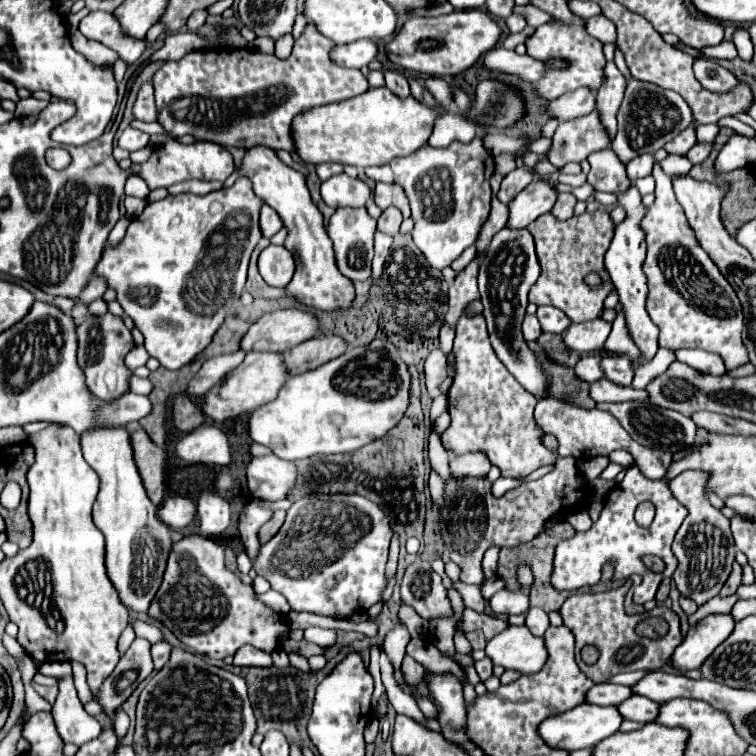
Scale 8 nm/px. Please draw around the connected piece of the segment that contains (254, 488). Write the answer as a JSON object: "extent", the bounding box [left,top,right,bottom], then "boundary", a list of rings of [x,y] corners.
{"extent":[247,454,295,500],"boundary":[[[273,454],[247,464],[247,488],[263,500],[283,500],[295,482],[295,464]]]}

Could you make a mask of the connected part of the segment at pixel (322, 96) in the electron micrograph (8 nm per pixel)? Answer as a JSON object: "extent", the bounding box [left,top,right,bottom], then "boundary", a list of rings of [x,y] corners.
{"extent":[153,24,369,154],"boundary":[[[309,24],[303,36],[295,40],[293,54],[287,60],[279,60],[273,54],[251,52],[247,48],[209,48],[189,52],[177,62],[165,62],[153,76],[159,124],[175,138],[191,134],[197,140],[215,142],[225,148],[253,148],[255,144],[263,144],[269,148],[283,148],[295,154],[291,140],[291,118],[295,114],[313,106],[353,98],[369,88],[367,78],[359,70],[341,68],[329,60],[331,48],[333,42]]]}

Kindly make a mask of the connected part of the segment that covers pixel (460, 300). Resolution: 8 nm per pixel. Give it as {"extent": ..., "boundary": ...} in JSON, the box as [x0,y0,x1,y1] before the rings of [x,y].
{"extent":[445,258,479,328],"boundary":[[[475,258],[463,272],[457,274],[455,284],[449,288],[449,312],[445,314],[445,322],[455,328],[457,320],[463,316],[463,310],[467,304],[473,300],[479,300],[479,290],[477,290],[477,268],[479,268],[479,258]]]}

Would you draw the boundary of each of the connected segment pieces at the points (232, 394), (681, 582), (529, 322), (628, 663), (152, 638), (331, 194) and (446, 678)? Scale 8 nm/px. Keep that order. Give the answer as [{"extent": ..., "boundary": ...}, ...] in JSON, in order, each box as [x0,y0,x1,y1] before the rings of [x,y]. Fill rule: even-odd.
[{"extent":[203,352,285,424],"boundary":[[[249,352],[245,360],[239,364],[239,368],[231,370],[223,384],[217,390],[207,392],[203,398],[203,414],[213,420],[215,424],[223,424],[229,418],[237,418],[241,414],[249,414],[255,408],[275,400],[279,388],[285,382],[285,366],[283,366],[283,356],[273,354],[273,352]]]},{"extent":[669,470,735,606],"boundary":[[[687,470],[675,476],[675,480],[671,480],[669,484],[675,498],[689,510],[673,542],[673,554],[679,560],[679,566],[673,572],[673,580],[679,592],[695,600],[699,606],[719,594],[719,590],[731,574],[731,564],[735,562],[735,542],[729,530],[729,520],[717,508],[713,508],[703,494],[707,480],[706,473]]]},{"extent":[521,314,541,342],"boundary":[[[527,314],[527,316],[525,316],[525,320],[523,320],[523,326],[521,326],[521,332],[523,332],[525,340],[533,342],[533,340],[535,340],[535,338],[541,334],[541,326],[539,326],[537,316]]]},{"extent":[559,590,683,682],"boundary":[[[611,590],[611,592],[601,592],[601,594],[573,594],[565,600],[559,612],[563,616],[563,624],[575,636],[577,664],[593,682],[603,682],[611,674],[629,672],[629,670],[659,670],[661,666],[667,664],[675,646],[679,646],[683,640],[679,616],[671,608],[657,606],[651,612],[629,616],[621,606],[621,590]],[[649,616],[659,616],[667,620],[669,632],[663,638],[643,638],[635,632],[635,626],[643,618],[649,618]],[[587,644],[599,650],[599,660],[595,664],[585,664],[581,660],[581,648]]]},{"extent":[133,620,163,642],"boundary":[[[135,620],[135,622],[133,622],[133,630],[135,630],[135,634],[137,634],[137,636],[147,638],[149,642],[159,642],[159,640],[163,640],[163,636],[161,636],[159,628],[157,628],[157,626],[153,626],[153,624],[149,624],[149,622]]]},{"extent":[321,174,371,208],"boundary":[[[337,174],[337,176],[331,176],[329,180],[325,180],[321,184],[321,198],[325,200],[327,206],[331,208],[363,208],[367,204],[367,200],[371,198],[371,190],[369,186],[359,180],[359,178],[349,178],[347,174]]]},{"extent":[427,674,469,742],"boundary":[[[429,674],[427,676],[429,696],[437,702],[437,720],[441,734],[451,742],[469,742],[463,724],[467,722],[467,706],[463,698],[463,686],[455,674]]]}]

